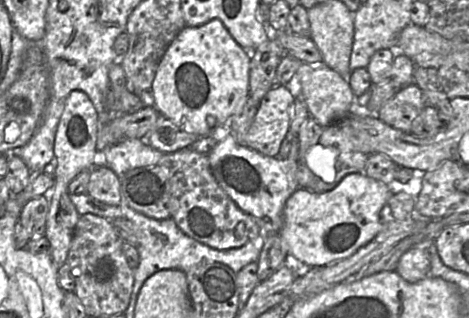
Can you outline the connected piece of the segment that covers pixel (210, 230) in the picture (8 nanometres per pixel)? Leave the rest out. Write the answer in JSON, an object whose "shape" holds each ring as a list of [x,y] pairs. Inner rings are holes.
{"shape":[[[186,147],[164,154],[157,164],[168,171],[171,218],[184,234],[217,250],[239,248],[260,234],[255,219],[242,211],[221,188],[207,155]]]}

